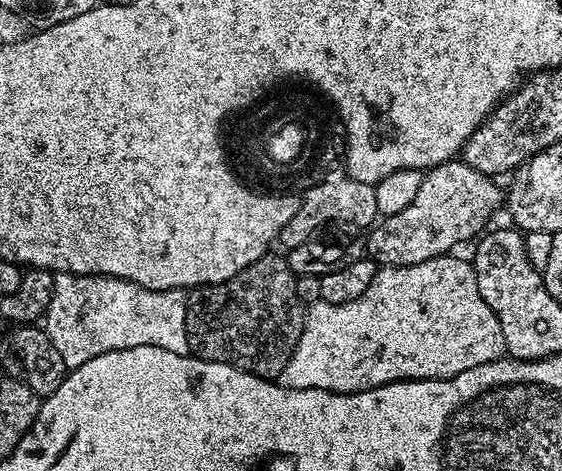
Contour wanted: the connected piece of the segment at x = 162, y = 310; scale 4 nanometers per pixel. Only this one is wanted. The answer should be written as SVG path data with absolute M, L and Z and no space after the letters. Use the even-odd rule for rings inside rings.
M57 273L53 283L53 295L45 314L45 331L57 347L57 355L65 363L68 371L97 359L109 351L121 351L133 347L165 347L165 351L191 353L189 339L185 331L187 314L187 293L181 289L146 289L132 281L120 277L100 277L93 273Z

